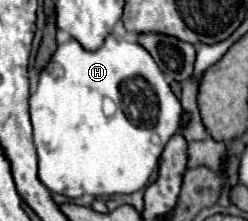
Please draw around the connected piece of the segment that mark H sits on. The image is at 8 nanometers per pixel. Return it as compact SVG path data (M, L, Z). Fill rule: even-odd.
M109 35L97 51L85 51L75 39L59 45L40 72L37 91L29 97L29 107L33 141L39 155L39 179L49 191L69 199L77 199L85 193L101 197L143 189L157 169L167 141L179 131L181 119L181 103L173 95L153 57L141 45L115 35ZM54 64L63 67L63 77L53 77Z

